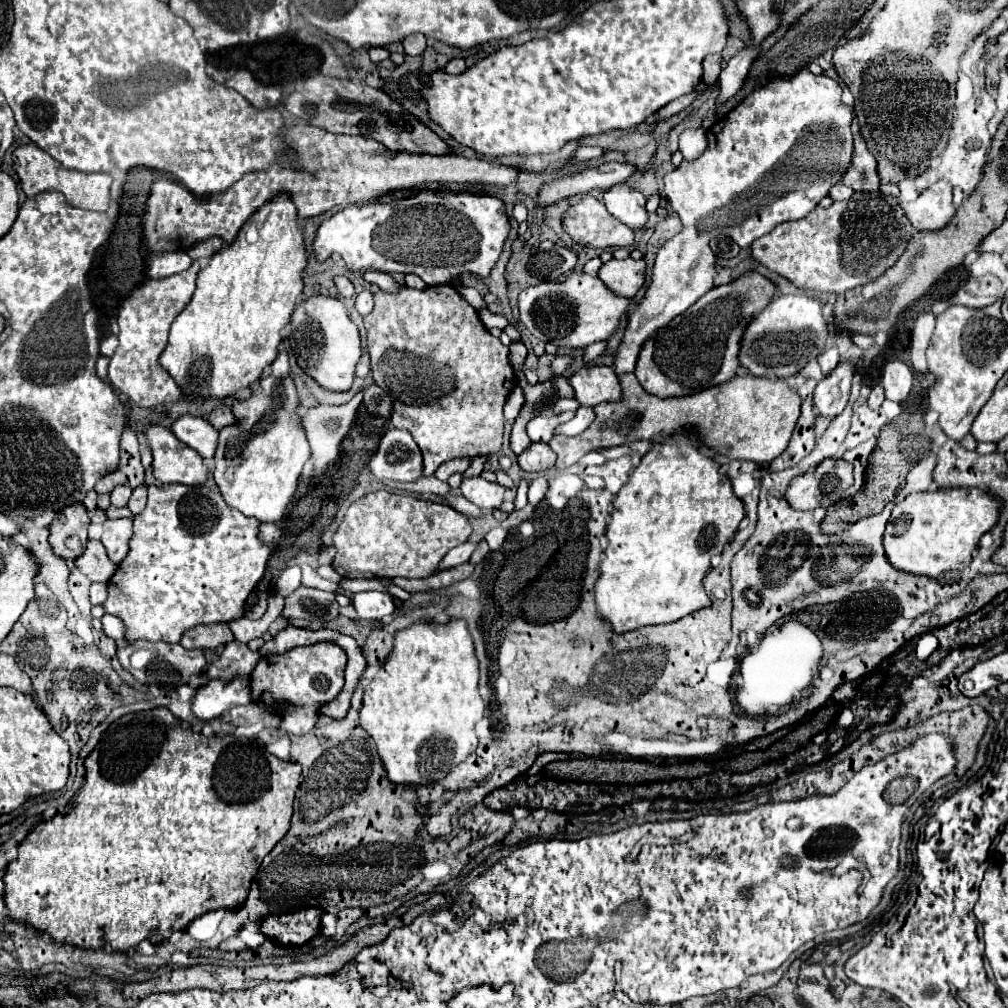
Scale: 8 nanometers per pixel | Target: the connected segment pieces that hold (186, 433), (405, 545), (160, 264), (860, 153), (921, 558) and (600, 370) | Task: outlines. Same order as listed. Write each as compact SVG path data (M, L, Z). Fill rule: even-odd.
M184 415L172 425L174 435L198 451L202 457L210 459L218 447L218 429L206 419L206 417L194 417L194 415Z
M374 491L374 493L364 495L356 503L352 503L350 509L346 511L344 521L336 529L332 543L338 553L334 557L332 567L336 569L338 575L348 577L348 579L358 579L358 577L362 577L362 579L430 577L438 569L442 557L452 547L468 541L470 533L472 533L472 525L470 525L468 517L462 515L460 511L452 509L450 505L420 501L420 499L414 499L408 495L396 495L396 493L388 493L388 491Z
M170 251L166 255L152 255L148 275L152 279L164 279L164 277L186 271L192 263L194 263L194 259L184 251Z
M854 137L854 159L842 183L852 187L854 191L878 191L880 187L880 179L876 173L876 159L868 151L862 137Z
M938 489L912 493L894 505L882 547L888 563L902 573L938 577L952 569L966 569L982 533L998 521L996 499L982 489Z
M606 365L580 367L570 377L570 383L576 391L576 399L580 401L580 405L598 405L604 401L622 399L620 379L614 369Z

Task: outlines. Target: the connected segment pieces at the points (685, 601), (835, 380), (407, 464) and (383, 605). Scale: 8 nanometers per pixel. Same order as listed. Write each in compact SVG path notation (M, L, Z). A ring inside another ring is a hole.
M686 431L682 435L672 435L670 441L656 441L652 443L650 453L646 453L640 461L640 465L630 473L630 481L618 491L616 499L614 499L614 513L610 515L610 523L606 527L606 539L608 539L608 547L604 549L604 559L600 561L600 577L594 585L594 599L596 599L596 611L600 615L600 619L604 623L608 623L612 627L614 633L626 633L638 627L646 627L646 625L664 625L664 623L674 623L698 609L710 607L712 599L706 595L702 579L706 577L706 573L710 571L710 557L712 555L720 555L724 545L730 541L730 537L736 533L738 523L744 519L744 505L742 501L734 495L730 479L720 471L720 467L706 457L704 453L700 453L696 449L696 443L692 441L696 435L692 431Z
M844 361L816 385L814 407L820 417L834 419L844 411L844 407L848 403L848 395L850 395L852 375L854 375L852 363Z
M390 429L370 461L370 471L380 479L416 481L422 469L420 447L406 429Z
M380 591L356 593L352 597L352 603L354 603L358 617L368 619L368 621L380 621L394 613L394 599Z

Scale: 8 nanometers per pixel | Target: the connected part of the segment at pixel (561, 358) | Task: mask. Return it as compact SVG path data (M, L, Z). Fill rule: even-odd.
M556 355L550 363L552 377L562 377L562 373L572 365L572 361L574 361L574 355Z

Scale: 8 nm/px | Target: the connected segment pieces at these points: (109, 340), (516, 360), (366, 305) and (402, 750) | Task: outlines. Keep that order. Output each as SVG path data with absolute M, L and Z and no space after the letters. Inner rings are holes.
M108 335L108 337L104 337L104 339L100 341L100 355L104 355L104 357L112 357L116 345L118 345L118 337L116 337L116 335Z
M514 341L514 343L510 345L510 365L512 365L514 373L522 371L524 361L526 361L526 347L524 347L522 341Z
M362 291L358 297L356 297L356 311L360 315L366 315L370 313L374 307L374 301L372 301L372 293L370 291Z
M418 621L418 623L410 625L408 629L396 633L394 649L384 663L384 671L378 671L378 675L372 679L372 683L364 691L364 701L362 701L362 707L360 707L360 725L374 739L378 755L380 755L382 765L386 769L386 777L392 783L396 783L396 785L430 785L430 783L436 783L436 781L444 779L450 769L454 769L470 753L476 751L478 737L476 737L474 727L476 727L478 719L482 719L484 709L486 709L486 705L484 705L484 701L478 693L478 659L474 655L474 643L472 643L472 637L466 629L466 623L464 621L448 621L446 625L432 625L432 623L426 623L426 621Z

